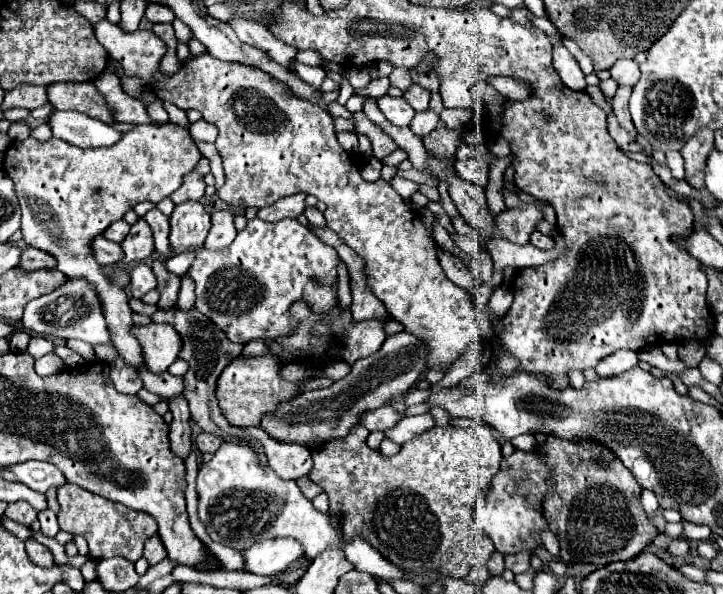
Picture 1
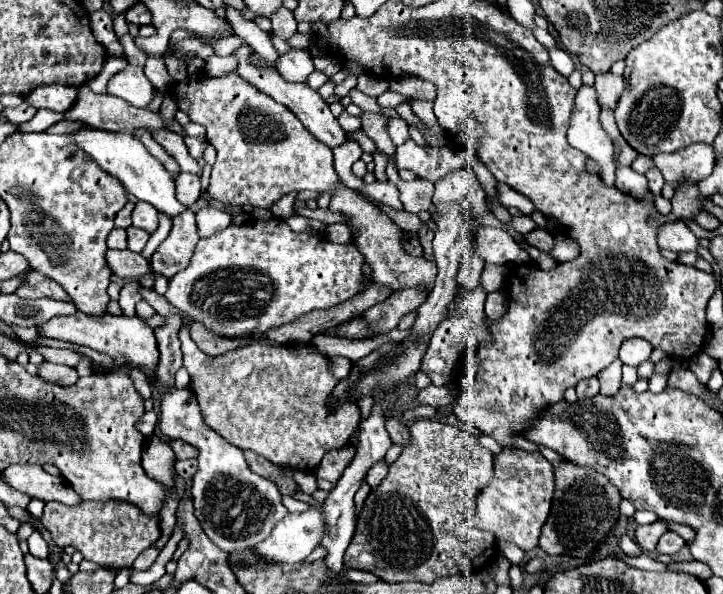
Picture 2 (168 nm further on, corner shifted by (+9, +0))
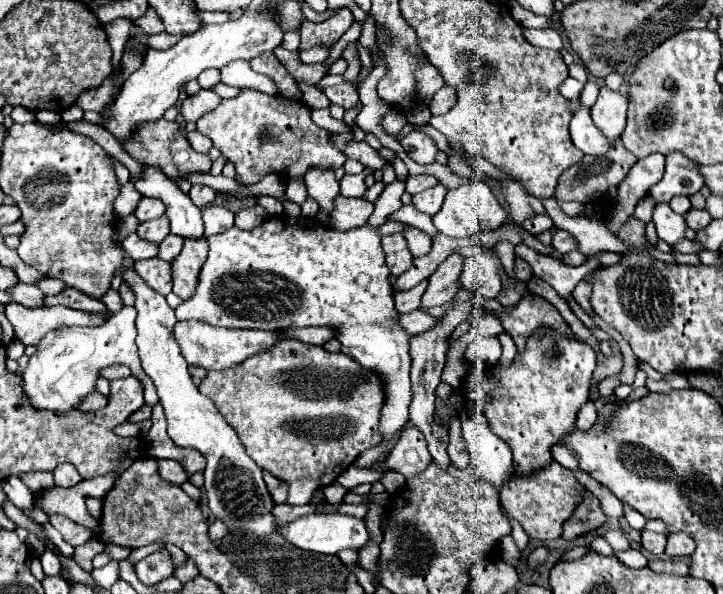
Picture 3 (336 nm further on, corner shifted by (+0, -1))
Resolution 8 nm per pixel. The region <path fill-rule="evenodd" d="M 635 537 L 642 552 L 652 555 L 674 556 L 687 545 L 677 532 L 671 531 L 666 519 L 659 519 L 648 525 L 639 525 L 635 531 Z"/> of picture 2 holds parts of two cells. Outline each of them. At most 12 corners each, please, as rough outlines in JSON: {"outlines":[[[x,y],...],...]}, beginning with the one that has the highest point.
{"outlines":[[[666,519],[639,525],[635,540],[643,553],[656,554],[660,537],[671,531]],[[665,532],[656,547],[656,555],[674,556],[685,545],[677,532]]]}

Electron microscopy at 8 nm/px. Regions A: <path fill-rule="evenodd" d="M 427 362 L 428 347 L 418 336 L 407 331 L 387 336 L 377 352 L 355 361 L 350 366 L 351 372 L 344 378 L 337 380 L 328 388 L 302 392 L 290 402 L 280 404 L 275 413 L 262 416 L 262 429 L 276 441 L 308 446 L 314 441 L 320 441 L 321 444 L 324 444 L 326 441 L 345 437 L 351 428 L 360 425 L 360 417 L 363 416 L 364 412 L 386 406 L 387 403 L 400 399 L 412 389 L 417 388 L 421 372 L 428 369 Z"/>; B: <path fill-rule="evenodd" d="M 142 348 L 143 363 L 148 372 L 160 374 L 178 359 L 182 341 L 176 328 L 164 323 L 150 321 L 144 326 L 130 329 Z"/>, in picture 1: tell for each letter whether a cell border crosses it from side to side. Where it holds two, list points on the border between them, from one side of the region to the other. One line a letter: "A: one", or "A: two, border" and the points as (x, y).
A: one
B: one

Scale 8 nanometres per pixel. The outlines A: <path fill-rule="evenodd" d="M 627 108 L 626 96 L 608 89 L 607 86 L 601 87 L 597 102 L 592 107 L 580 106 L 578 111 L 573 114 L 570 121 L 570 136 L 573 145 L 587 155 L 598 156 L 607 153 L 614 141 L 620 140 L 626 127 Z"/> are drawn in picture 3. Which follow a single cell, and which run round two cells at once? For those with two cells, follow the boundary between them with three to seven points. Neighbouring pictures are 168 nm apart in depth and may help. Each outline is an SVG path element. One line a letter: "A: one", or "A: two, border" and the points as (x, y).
A: two, border (590, 108), (590, 119), (611, 144)

